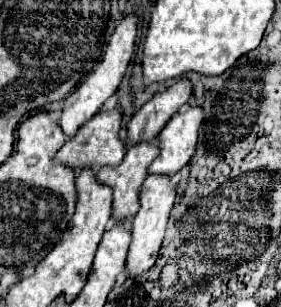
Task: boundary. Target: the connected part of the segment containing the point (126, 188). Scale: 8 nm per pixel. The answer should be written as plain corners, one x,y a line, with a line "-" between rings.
141,142
141,146
129,146
123,162
113,170
97,170
95,180
113,190
113,222
131,220
137,210
137,194
145,176
145,166
157,158
157,142

